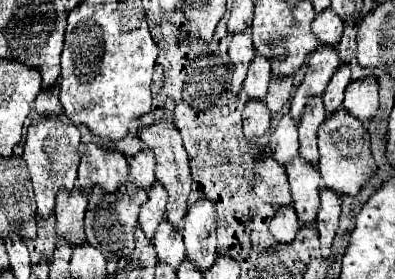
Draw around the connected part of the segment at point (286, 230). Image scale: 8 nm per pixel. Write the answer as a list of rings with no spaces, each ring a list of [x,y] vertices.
[[[293,206],[277,208],[277,214],[271,220],[271,234],[275,238],[279,238],[279,242],[293,242],[299,228],[301,228],[299,218],[297,218]]]

